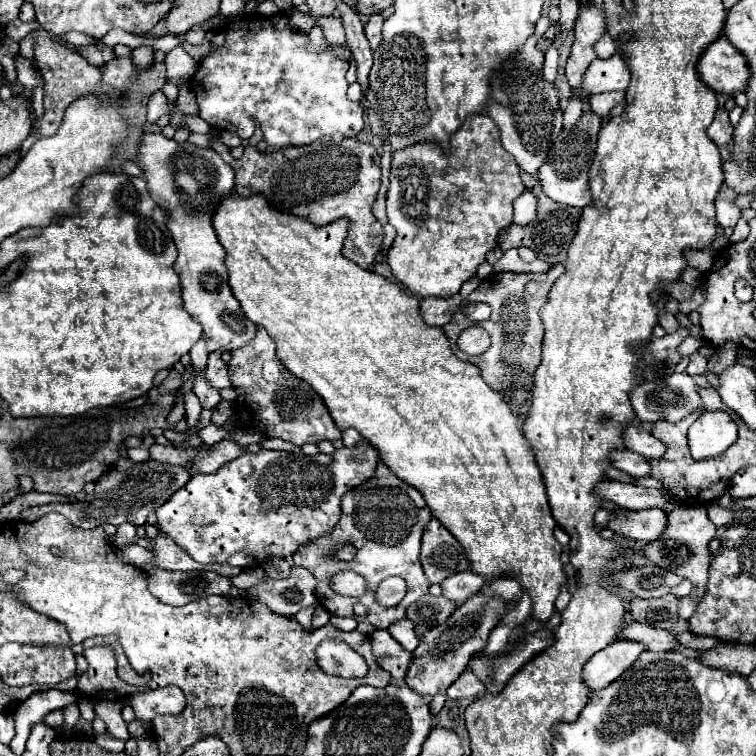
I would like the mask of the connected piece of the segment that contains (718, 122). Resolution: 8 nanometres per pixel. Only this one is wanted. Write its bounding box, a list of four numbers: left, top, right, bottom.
[708,108,734,146]

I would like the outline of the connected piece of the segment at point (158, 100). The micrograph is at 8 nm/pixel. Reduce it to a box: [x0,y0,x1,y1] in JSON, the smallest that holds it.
[147,91,169,123]

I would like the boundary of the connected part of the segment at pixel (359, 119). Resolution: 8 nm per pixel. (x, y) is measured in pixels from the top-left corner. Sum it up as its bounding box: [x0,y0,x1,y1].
[192,12,364,150]

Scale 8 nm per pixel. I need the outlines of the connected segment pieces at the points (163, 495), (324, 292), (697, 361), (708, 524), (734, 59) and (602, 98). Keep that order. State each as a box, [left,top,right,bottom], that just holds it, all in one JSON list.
[[60,460,190,528],[212,192,568,622],[686,352,708,376],[644,506,718,608],[696,34,750,96],[590,90,624,118]]

